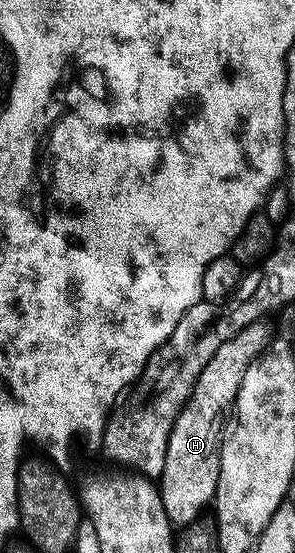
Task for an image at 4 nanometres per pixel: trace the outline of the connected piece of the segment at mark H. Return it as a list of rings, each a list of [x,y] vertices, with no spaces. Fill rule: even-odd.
[[[265,321],[251,323],[223,347],[215,355],[211,355],[211,363],[203,367],[191,395],[173,424],[173,430],[167,443],[163,471],[159,478],[159,492],[165,514],[174,526],[189,527],[205,508],[210,508],[217,494],[219,471],[221,470],[221,446],[223,434],[227,429],[225,416],[234,412],[239,387],[243,383],[243,375],[247,375],[247,367],[268,348],[271,340],[268,324]]]

